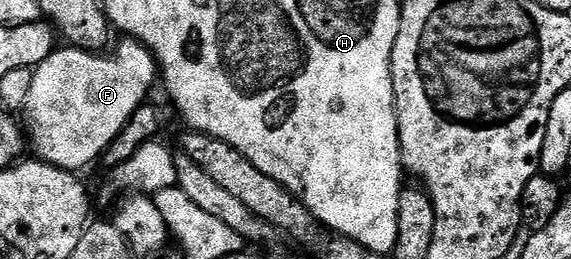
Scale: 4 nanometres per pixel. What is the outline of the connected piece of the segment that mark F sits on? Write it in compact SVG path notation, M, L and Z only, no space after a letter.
M134 39L117 45L115 53L106 55L59 47L33 71L25 129L38 160L72 171L96 164L127 120L150 98L151 88L157 85L155 57Z

